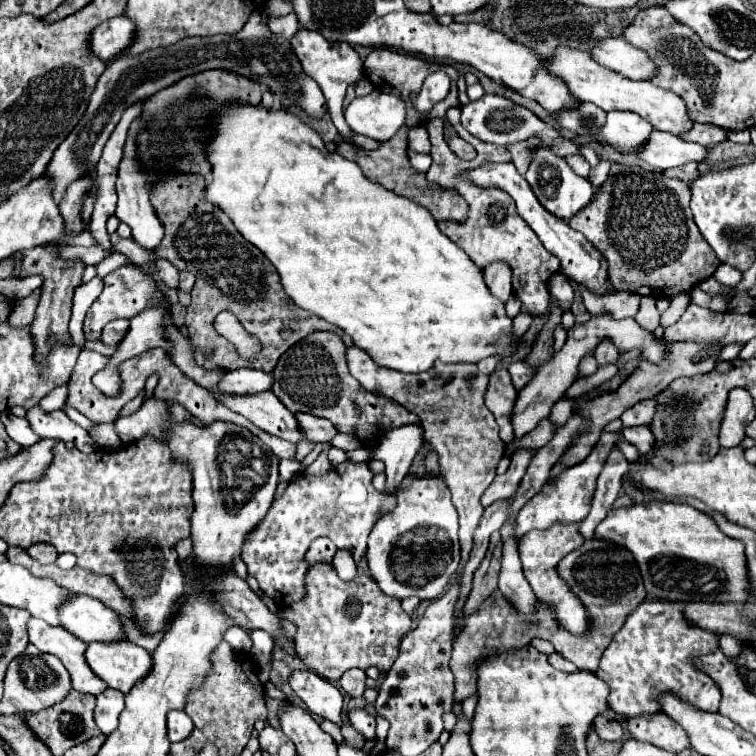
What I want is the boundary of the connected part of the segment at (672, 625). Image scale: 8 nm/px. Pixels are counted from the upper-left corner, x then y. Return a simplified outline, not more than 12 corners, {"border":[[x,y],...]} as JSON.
{"border":[[647,596],[601,656],[609,708],[661,712],[669,692],[717,712],[695,658],[719,646],[681,602]]}

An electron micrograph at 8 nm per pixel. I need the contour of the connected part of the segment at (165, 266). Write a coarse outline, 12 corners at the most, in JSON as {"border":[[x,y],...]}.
{"border":[[155,260],[153,270],[165,286],[177,288],[179,270],[173,264]]}

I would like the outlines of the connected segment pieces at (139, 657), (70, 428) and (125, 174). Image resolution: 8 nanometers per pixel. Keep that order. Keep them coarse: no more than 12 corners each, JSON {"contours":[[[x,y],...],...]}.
{"contours":[[[87,644],[87,664],[127,694],[153,658],[137,644]],[[27,408],[25,418],[41,438],[71,442],[81,452],[95,440],[63,410]],[[133,130],[117,176],[115,216],[133,240],[155,250],[163,226],[137,172]]]}

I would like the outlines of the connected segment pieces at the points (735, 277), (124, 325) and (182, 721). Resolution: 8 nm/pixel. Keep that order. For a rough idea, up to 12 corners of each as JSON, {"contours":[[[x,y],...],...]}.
{"contours":[[[721,264],[713,276],[721,284],[743,280],[737,268]],[[116,319],[105,325],[101,342],[119,344],[130,321]],[[185,712],[167,714],[171,742],[191,734],[193,720]]]}

